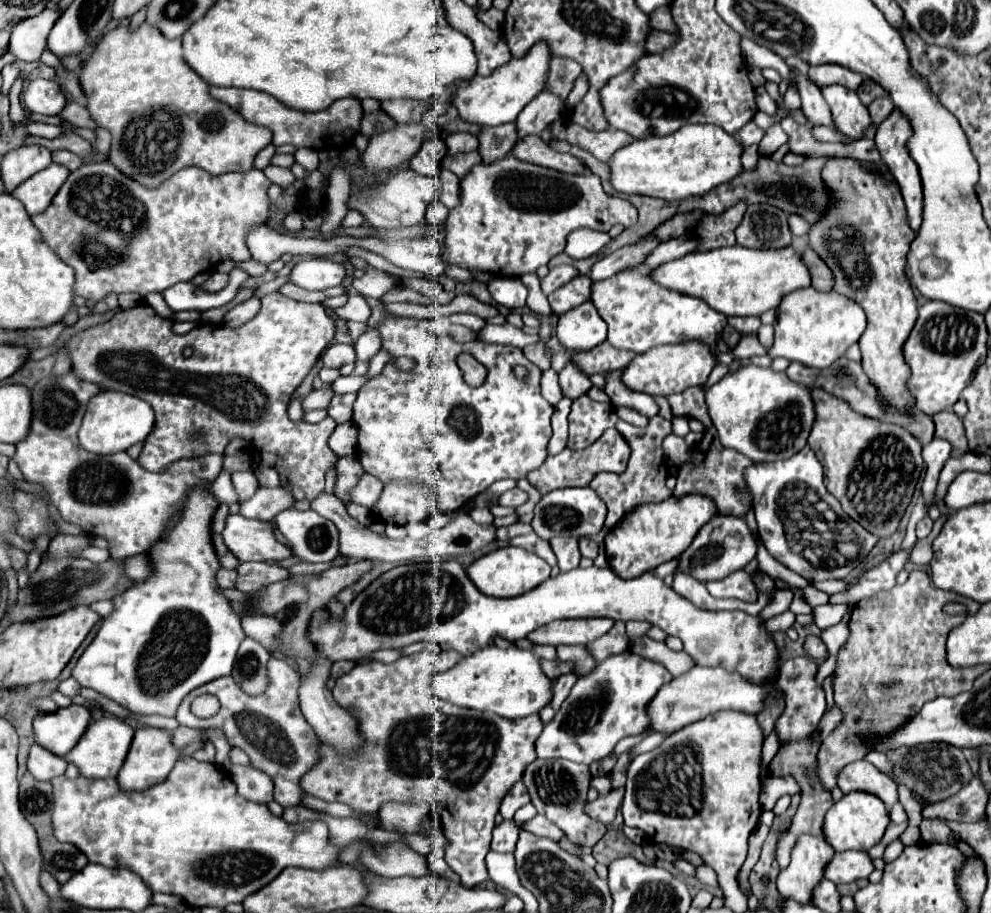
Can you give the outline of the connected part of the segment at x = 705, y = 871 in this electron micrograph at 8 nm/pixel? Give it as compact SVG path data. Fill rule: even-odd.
M699 866L697 868L697 880L705 886L713 886L713 888L719 888L719 882L717 882L717 874L709 868L709 866Z

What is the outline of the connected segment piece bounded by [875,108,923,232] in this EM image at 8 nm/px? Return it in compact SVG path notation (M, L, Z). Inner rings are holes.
M893 108L893 112L889 114L889 118L885 118L879 126L877 126L877 134L875 134L875 142L877 142L877 148L883 156L883 162L885 166L889 168L889 172L893 174L893 178L897 180L899 188L901 188L901 194L905 198L905 206L907 206L907 218L909 218L909 226L917 232L919 226L921 226L921 218L923 218L923 188L921 188L921 176L919 176L919 168L915 164L915 160L911 158L909 150L907 150L907 140L909 136L913 134L913 128L907 120L907 116L899 110L899 108Z

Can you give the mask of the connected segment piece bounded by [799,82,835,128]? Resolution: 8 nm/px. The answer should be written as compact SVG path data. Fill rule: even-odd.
M801 82L799 94L801 94L801 108L811 124L835 128L833 118L831 118L831 110L829 110L821 90L817 90L817 86L813 86L811 82Z

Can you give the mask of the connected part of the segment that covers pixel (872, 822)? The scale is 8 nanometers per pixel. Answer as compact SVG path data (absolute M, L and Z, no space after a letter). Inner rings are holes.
M851 792L851 794L845 794L839 802L835 802L831 810L825 814L823 834L827 844L831 844L835 852L869 850L883 838L889 822L891 822L889 812L877 796L865 794L865 792Z

